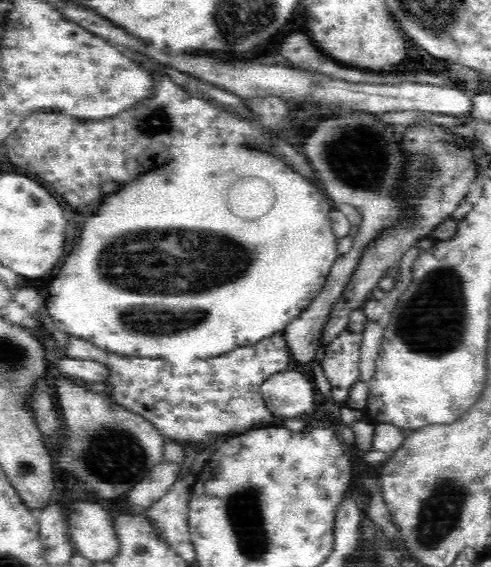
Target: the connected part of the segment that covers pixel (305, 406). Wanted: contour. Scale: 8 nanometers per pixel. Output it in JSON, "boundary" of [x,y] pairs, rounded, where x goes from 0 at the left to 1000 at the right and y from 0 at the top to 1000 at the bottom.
{"boundary":[[[599,651],[556,658],[532,675],[530,693],[556,735],[609,735],[640,721],[642,677]]]}

